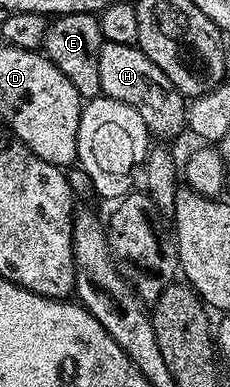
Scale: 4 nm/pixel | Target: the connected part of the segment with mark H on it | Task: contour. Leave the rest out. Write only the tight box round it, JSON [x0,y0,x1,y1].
[97,42,188,138]

